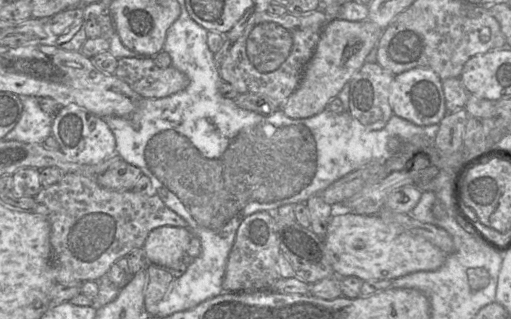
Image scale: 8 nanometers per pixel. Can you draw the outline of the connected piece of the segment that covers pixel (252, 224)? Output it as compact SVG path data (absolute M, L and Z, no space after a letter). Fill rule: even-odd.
M267 211L247 216L236 232L223 278L223 290L244 292L270 289L272 284L281 278L277 266L280 253L275 218Z

